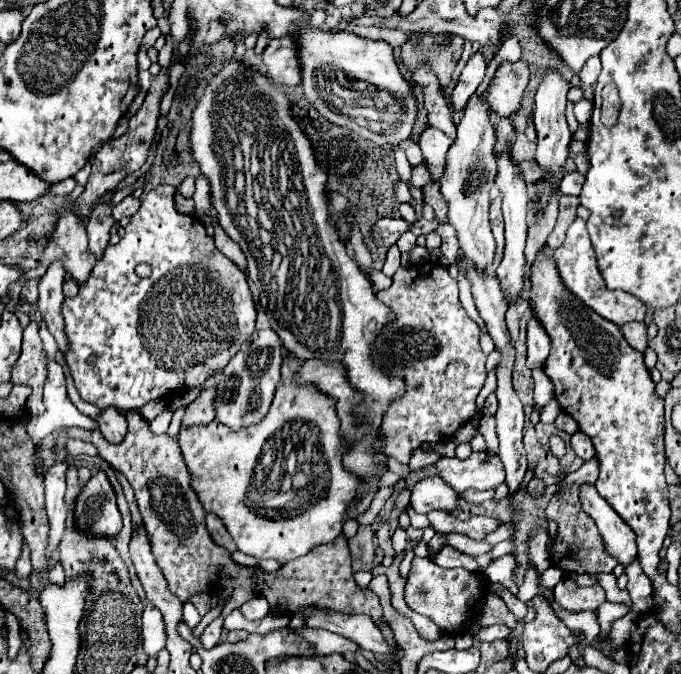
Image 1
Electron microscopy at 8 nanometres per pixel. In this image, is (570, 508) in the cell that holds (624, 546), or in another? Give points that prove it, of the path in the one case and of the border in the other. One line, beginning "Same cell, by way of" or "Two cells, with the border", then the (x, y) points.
Two cells, with the border (580, 485), (579, 501), (581, 507), (594, 519), (602, 535), (607, 555), (613, 556), (613, 559), (619, 563)

